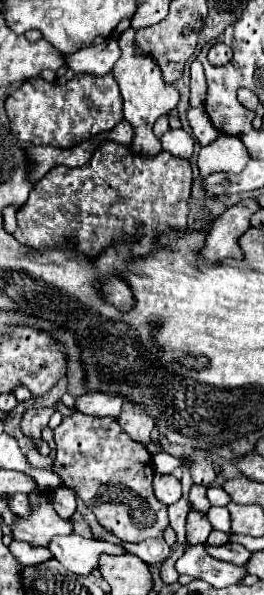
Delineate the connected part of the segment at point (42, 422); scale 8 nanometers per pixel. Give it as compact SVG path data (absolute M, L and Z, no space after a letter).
M34 405L30 409L24 411L22 421L20 421L20 429L26 437L30 437L34 441L34 445L40 449L40 453L48 455L50 447L46 441L42 441L42 429L48 425L48 419L52 417L52 413L56 411L56 407L42 407L42 405Z

